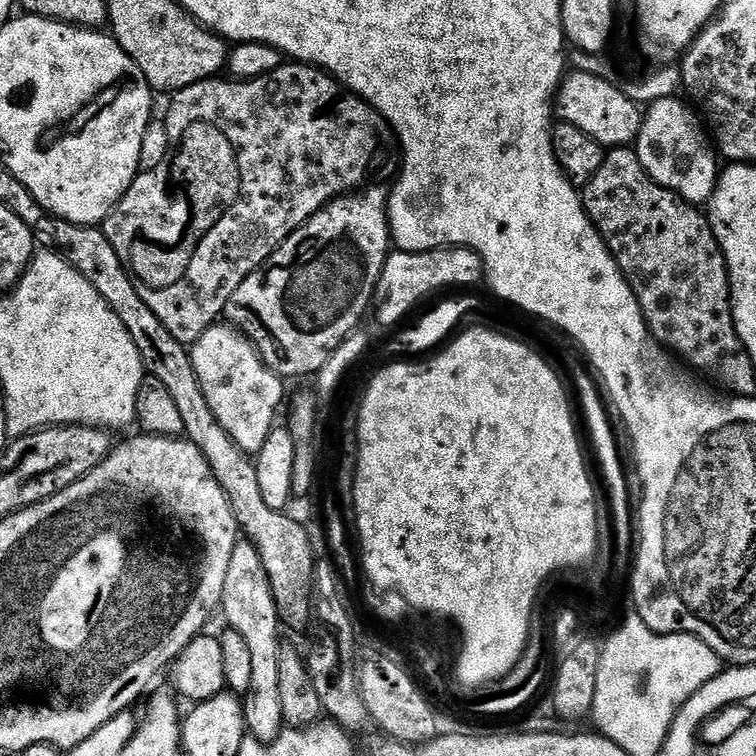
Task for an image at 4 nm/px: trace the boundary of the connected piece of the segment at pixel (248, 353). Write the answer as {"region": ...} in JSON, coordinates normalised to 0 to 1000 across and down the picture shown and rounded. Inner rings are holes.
{"region":[[[307,429],[294,430],[280,430],[270,439],[254,456],[251,474],[271,526],[287,557],[316,594],[329,603],[339,603],[345,599],[356,577],[362,571],[365,548],[376,529],[377,504],[351,481],[343,460],[323,439]]]}

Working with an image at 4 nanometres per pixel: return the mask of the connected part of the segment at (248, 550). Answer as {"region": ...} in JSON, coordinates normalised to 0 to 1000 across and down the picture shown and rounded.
{"region":[[[324,720],[311,724],[304,739],[302,759],[299,762],[299,772],[294,791],[294,812],[298,812],[306,832],[320,839],[327,854],[332,862],[332,884],[333,884],[333,919],[332,929],[328,929],[328,935],[324,943],[324,959],[329,970],[347,983],[364,980],[372,967],[377,962],[374,950],[373,925],[370,923],[369,907],[369,865],[373,853],[370,845],[370,820],[373,815],[368,804],[368,798],[360,782],[360,772],[351,745],[341,733],[335,721]]]}

